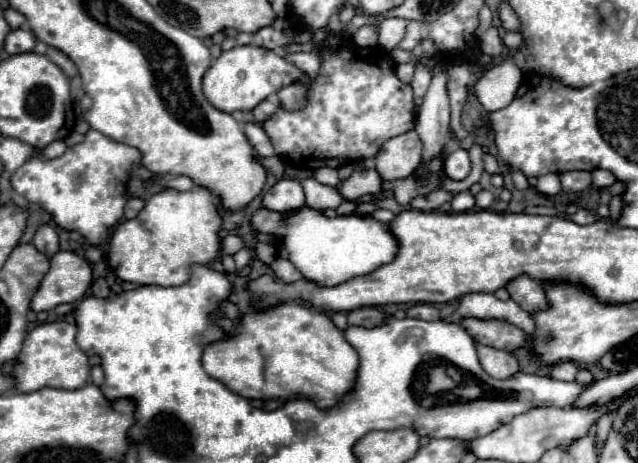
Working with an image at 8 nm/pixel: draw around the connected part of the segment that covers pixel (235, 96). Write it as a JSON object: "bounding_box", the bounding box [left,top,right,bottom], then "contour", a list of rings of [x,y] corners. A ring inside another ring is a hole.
{"bounding_box":[203,46,303,112],"contour":[[[235,46],[229,52],[223,52],[215,64],[205,72],[203,78],[203,94],[207,100],[223,112],[235,112],[235,110],[253,110],[259,102],[263,102],[269,94],[279,92],[281,88],[289,86],[297,78],[301,78],[303,72],[295,68],[293,64],[285,62],[281,56],[277,56],[273,50],[261,48],[261,46]]]}

